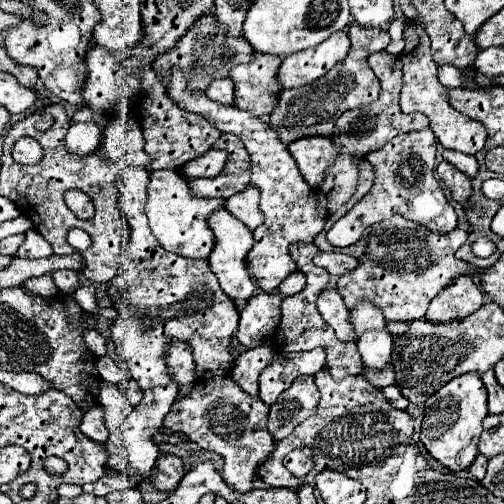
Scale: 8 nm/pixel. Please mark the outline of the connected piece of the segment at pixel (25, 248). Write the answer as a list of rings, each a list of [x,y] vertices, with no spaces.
[[[36,230],[26,232],[24,244],[16,252],[16,256],[20,258],[44,258],[50,254],[52,254],[52,248],[48,248],[48,242]]]

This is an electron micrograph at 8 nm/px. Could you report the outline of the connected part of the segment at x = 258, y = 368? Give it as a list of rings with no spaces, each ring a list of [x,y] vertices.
[[[260,346],[254,350],[242,350],[232,366],[232,380],[252,398],[258,398],[258,376],[272,362],[276,348]]]

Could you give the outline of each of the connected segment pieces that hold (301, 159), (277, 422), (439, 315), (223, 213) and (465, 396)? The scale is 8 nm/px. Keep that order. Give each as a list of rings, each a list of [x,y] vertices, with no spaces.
[[[312,136],[308,140],[298,140],[288,146],[292,158],[298,164],[302,178],[312,186],[318,188],[328,164],[336,158],[336,148],[330,138]]]
[[[298,376],[290,388],[270,406],[268,430],[276,440],[282,440],[294,432],[294,428],[306,418],[314,416],[318,406],[318,388],[312,376]]]
[[[456,280],[432,300],[426,318],[432,322],[448,322],[470,316],[484,304],[484,296],[472,280]]]
[[[216,210],[208,218],[208,224],[216,236],[216,246],[208,260],[210,260],[212,272],[216,274],[216,278],[220,282],[220,288],[232,300],[248,300],[254,294],[254,284],[252,284],[252,278],[246,268],[246,252],[252,248],[252,242],[254,242],[252,232],[240,220],[236,220],[228,210]]]
[[[468,372],[466,376],[456,376],[426,400],[426,414],[422,420],[420,440],[424,442],[426,450],[446,468],[454,472],[464,470],[478,456],[478,440],[486,416],[488,416],[488,396],[484,392],[480,374]]]

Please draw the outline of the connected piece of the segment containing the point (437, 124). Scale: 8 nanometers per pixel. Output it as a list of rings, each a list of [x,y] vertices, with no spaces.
[[[418,20],[406,22],[404,28],[404,40],[406,48],[402,52],[402,92],[400,92],[400,108],[402,112],[422,112],[430,118],[430,130],[434,136],[440,140],[444,148],[452,148],[464,154],[476,154],[480,148],[484,148],[488,140],[488,132],[484,124],[460,114],[458,110],[452,108],[448,102],[448,86],[440,84],[438,80],[438,66],[432,60],[430,54],[430,44],[428,44],[428,34],[424,32],[424,26]]]

